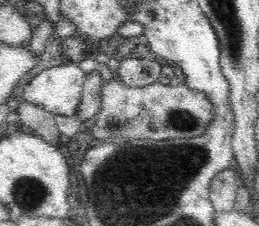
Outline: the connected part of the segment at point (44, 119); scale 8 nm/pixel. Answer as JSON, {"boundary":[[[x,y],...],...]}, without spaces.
{"boundary":[[[25,99],[16,111],[18,111],[21,124],[25,128],[30,128],[30,130],[33,130],[33,134],[41,137],[45,142],[60,148],[61,133],[57,128],[54,114]]]}

